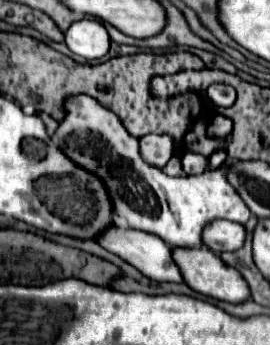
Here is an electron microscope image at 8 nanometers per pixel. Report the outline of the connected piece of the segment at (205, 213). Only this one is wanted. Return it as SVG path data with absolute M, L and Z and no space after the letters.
M80 95L66 107L68 117L60 123L52 139L72 161L104 179L114 201L118 227L158 235L166 245L170 245L170 249L200 249L206 247L202 233L212 221L228 219L246 225L252 217L248 205L244 205L238 191L228 183L226 175L232 167L230 157L214 171L190 177L168 177L160 169L142 161L138 153L138 139L128 137L120 121L116 121L116 117L112 117L112 113L108 113L108 109L104 109L98 101L88 95Z

